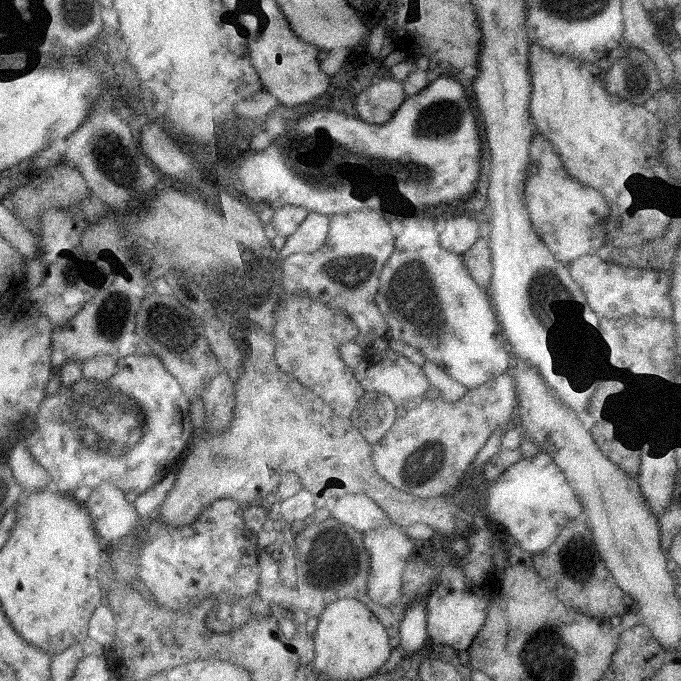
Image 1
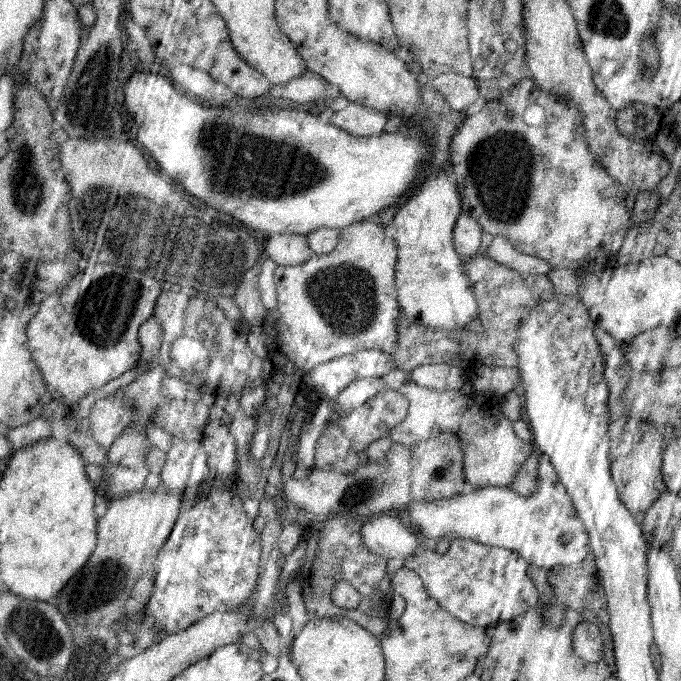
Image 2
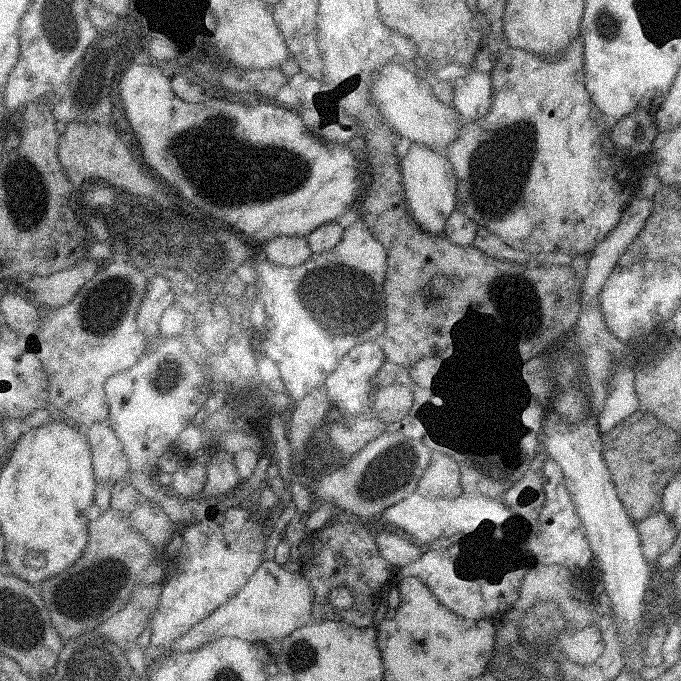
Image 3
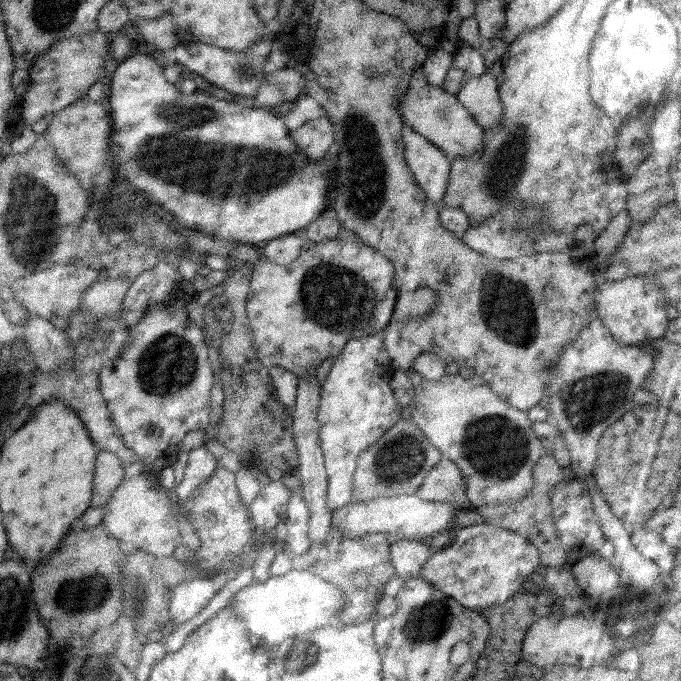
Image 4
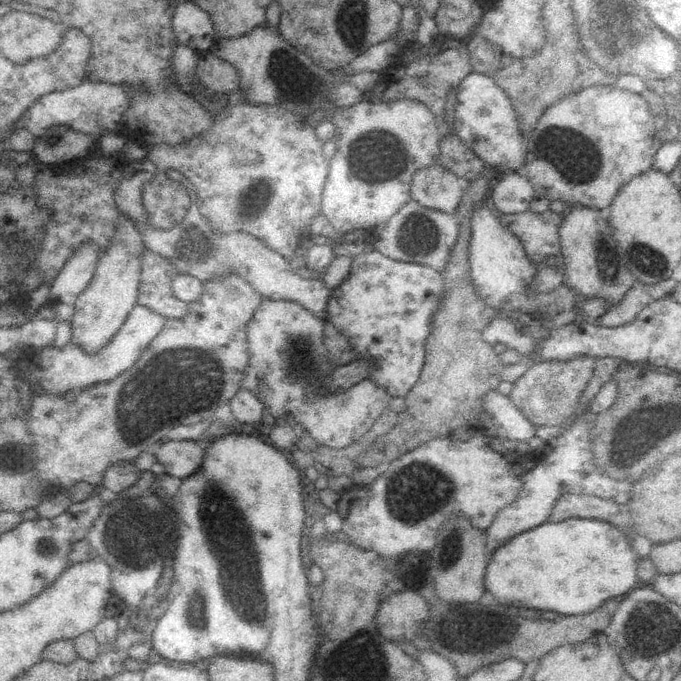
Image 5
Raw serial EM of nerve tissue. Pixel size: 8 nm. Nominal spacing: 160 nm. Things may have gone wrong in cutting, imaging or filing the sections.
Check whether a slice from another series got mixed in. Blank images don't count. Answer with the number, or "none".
none

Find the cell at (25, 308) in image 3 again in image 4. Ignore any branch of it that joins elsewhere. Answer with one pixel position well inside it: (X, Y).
(53, 351)

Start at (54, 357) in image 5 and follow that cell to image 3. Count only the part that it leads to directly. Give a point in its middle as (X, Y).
(431, 184)

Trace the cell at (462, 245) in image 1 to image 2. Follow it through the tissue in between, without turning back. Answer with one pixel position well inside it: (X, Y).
(468, 235)

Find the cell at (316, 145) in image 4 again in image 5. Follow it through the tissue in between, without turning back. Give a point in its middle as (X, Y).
(181, 458)

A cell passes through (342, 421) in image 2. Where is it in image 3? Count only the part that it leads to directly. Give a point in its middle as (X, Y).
(393, 403)

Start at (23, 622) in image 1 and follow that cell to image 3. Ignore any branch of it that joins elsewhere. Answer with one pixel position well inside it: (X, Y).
(42, 499)

